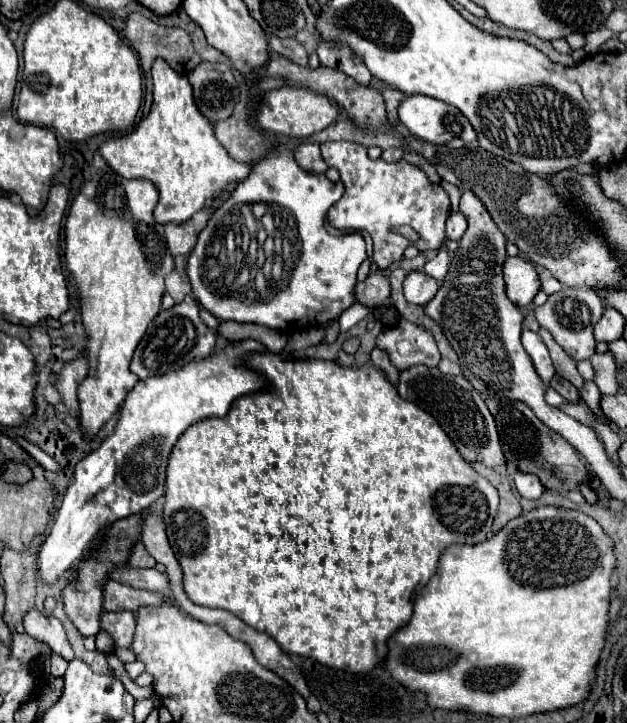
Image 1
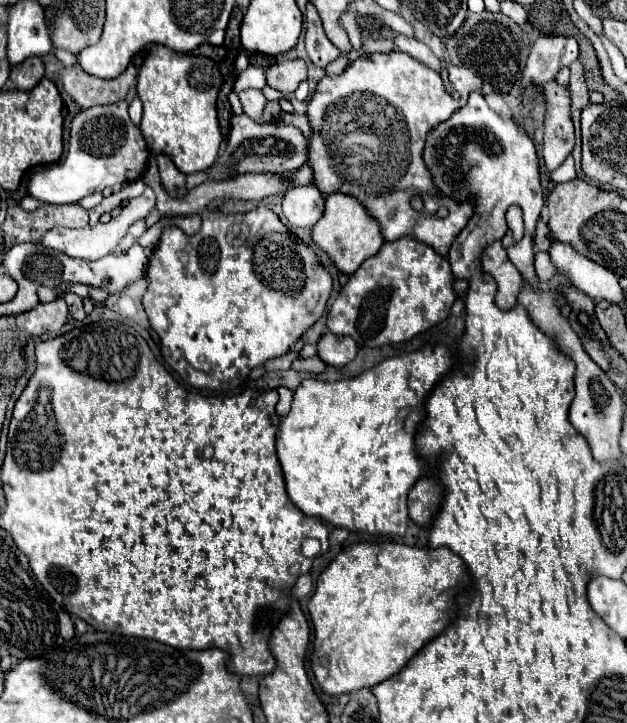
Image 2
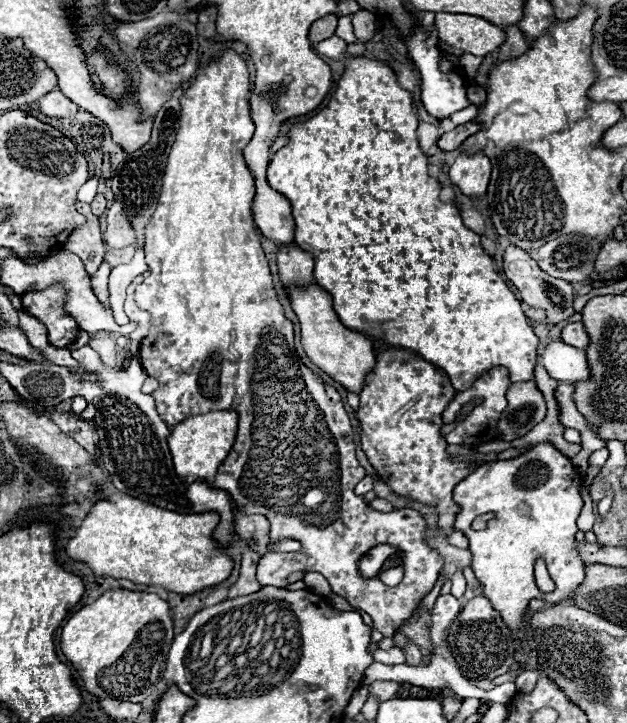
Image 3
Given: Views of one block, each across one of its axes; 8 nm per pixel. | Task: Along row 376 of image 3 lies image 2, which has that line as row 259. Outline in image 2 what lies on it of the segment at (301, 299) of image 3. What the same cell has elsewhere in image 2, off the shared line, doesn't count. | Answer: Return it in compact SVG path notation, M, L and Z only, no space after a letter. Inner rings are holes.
M334 192L334 194L328 196L324 216L316 222L316 226L312 230L312 238L322 250L328 252L332 262L344 274L356 272L356 268L366 258L374 256L380 250L380 246L384 244L378 222L370 216L370 212L366 212L366 208L354 196L340 194L340 192Z

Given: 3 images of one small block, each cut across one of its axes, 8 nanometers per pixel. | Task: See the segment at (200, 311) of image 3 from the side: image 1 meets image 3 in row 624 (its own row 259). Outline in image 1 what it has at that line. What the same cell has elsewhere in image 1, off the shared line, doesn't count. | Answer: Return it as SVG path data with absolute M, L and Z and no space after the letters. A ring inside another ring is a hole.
M330 140L322 144L322 156L328 166L336 168L340 172L340 178L344 182L344 194L336 202L336 206L330 208L328 220L338 230L368 230L374 240L374 262L380 270L390 268L392 264L402 260L402 252L408 246L416 246L418 250L438 250L446 240L446 218L450 216L450 198L444 192L440 184L430 182L424 170L418 166L402 160L386 162L382 158L370 160L366 154L366 148L356 142L348 140Z

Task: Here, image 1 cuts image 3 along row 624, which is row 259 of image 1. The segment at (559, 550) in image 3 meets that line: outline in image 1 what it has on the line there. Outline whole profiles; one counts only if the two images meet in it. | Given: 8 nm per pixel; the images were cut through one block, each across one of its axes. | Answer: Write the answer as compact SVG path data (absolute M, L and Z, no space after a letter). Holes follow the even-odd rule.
M520 256L506 258L504 280L506 280L506 294L516 306L528 306L540 290L536 268Z

